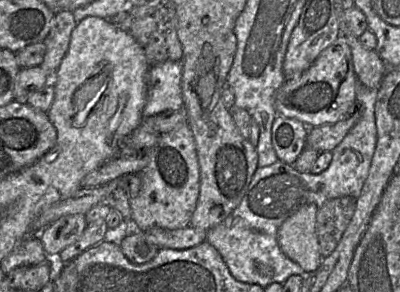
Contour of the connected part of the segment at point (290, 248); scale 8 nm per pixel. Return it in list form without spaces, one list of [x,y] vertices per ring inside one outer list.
[[[306,204],[287,218],[277,232],[281,251],[306,274],[315,273],[322,261],[316,234],[317,212],[315,204]]]

